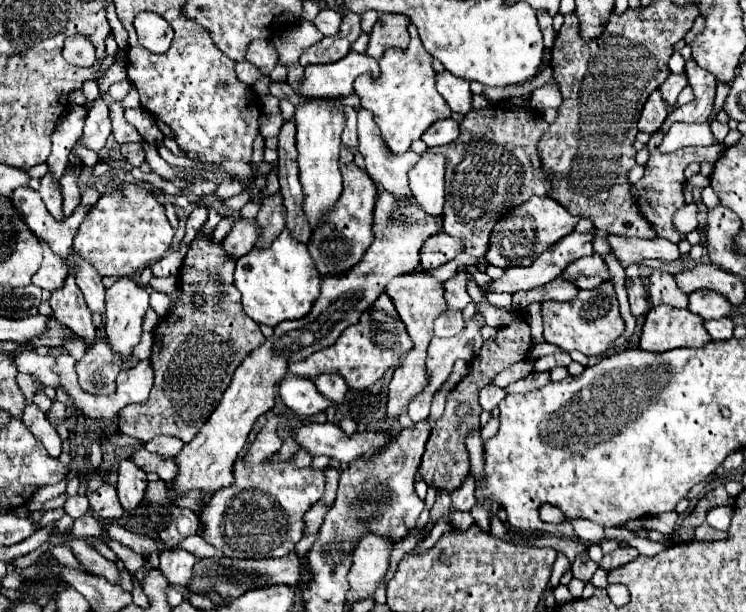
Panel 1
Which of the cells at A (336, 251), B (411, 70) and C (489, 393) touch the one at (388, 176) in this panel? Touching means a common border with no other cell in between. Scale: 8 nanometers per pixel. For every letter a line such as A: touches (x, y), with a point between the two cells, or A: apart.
A: touches (371, 178)
B: touches (380, 133)
C: apart

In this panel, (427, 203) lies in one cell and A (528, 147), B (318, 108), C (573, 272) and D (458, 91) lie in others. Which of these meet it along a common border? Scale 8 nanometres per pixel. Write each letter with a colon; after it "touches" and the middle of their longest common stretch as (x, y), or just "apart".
A: touches (444, 177)
B: apart
C: apart
D: apart

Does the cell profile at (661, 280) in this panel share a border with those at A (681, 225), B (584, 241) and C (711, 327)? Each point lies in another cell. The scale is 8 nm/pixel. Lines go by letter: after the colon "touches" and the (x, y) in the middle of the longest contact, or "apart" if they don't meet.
A: apart
B: apart
C: apart

